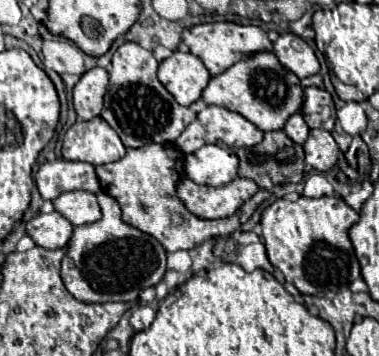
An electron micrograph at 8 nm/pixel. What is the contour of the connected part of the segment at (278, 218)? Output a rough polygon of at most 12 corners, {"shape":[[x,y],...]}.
{"shape":[[340,196],[276,200],[262,242],[298,292],[360,278]]}

